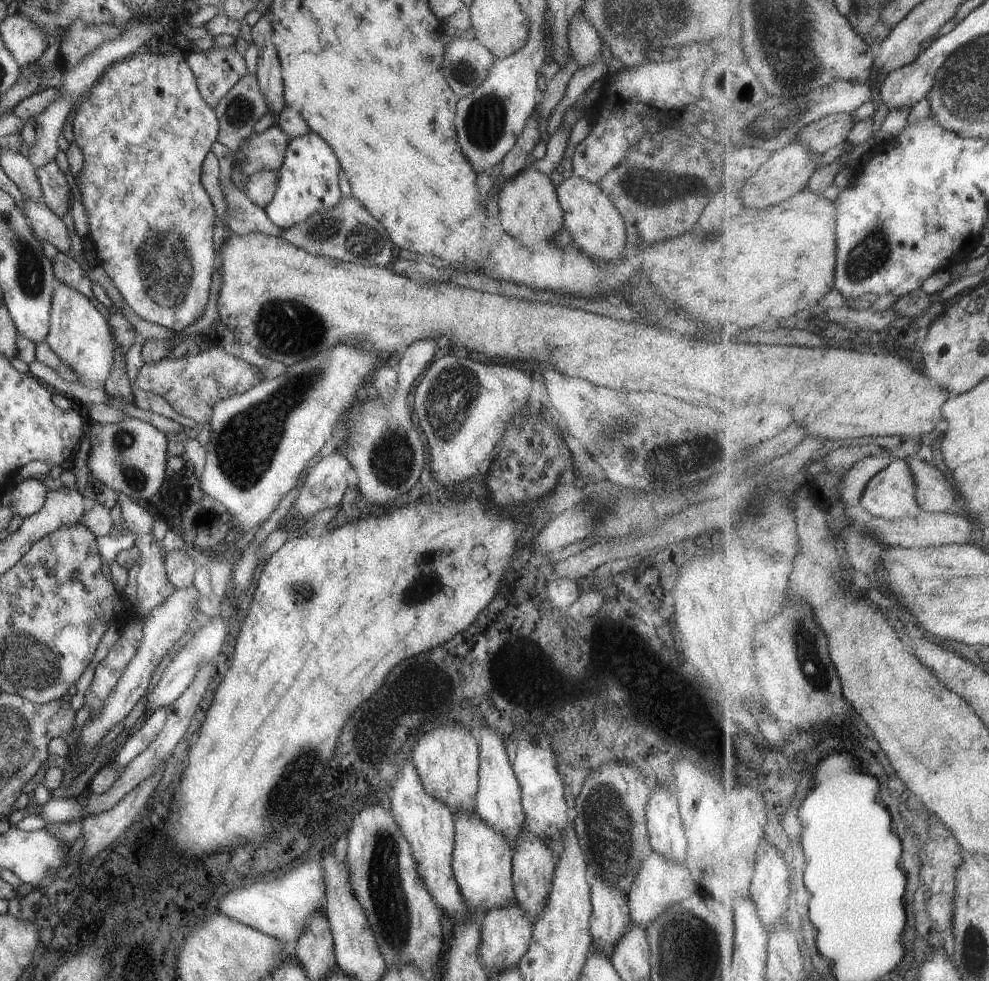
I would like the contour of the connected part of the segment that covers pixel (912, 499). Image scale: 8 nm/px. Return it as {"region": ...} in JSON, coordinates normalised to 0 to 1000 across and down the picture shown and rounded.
{"region":[[[906,467],[895,479],[886,483],[873,501],[870,517],[882,525],[896,529],[927,527],[933,521],[926,509],[926,489],[915,468]]]}

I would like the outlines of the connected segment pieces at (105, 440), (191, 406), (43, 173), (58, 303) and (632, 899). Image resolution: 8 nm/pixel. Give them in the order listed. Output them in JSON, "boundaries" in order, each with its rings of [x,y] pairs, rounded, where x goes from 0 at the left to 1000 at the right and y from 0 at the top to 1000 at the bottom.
{"boundaries":[[[[132,425],[116,432],[97,432],[93,441],[99,452],[90,459],[88,478],[95,491],[106,494],[118,505],[124,504],[140,513],[147,513],[168,489],[169,443],[153,432]]],[[[207,349],[201,359],[183,365],[163,365],[159,369],[144,369],[137,384],[137,396],[161,403],[175,419],[192,426],[208,437],[213,416],[219,408],[245,402],[260,389],[264,389],[264,376],[228,359],[225,352]]],[[[54,163],[34,171],[37,188],[41,192],[41,205],[56,218],[63,221],[68,216],[71,192]]],[[[56,286],[52,300],[50,335],[44,349],[60,365],[67,378],[70,375],[74,377],[81,391],[98,396],[104,393],[112,379],[114,347],[111,333],[100,320],[101,316],[96,309],[64,287]]],[[[657,864],[650,879],[647,879],[640,903],[635,907],[634,923],[637,940],[653,948],[653,944],[666,934],[672,925],[697,915],[705,906],[705,901],[694,883],[673,876]]]]}

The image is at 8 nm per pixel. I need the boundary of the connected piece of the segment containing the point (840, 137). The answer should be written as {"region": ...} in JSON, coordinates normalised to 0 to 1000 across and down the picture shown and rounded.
{"region":[[[845,115],[812,130],[803,145],[818,147],[825,160],[829,161],[836,153],[853,147],[865,125],[859,116]]]}

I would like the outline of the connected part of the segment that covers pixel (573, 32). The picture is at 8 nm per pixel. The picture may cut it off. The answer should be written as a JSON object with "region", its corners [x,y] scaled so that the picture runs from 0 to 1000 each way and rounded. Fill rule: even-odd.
{"region":[[[586,9],[575,18],[575,27],[571,33],[573,49],[579,55],[584,70],[600,65],[608,54],[607,39],[604,28],[596,22],[596,18]]]}

